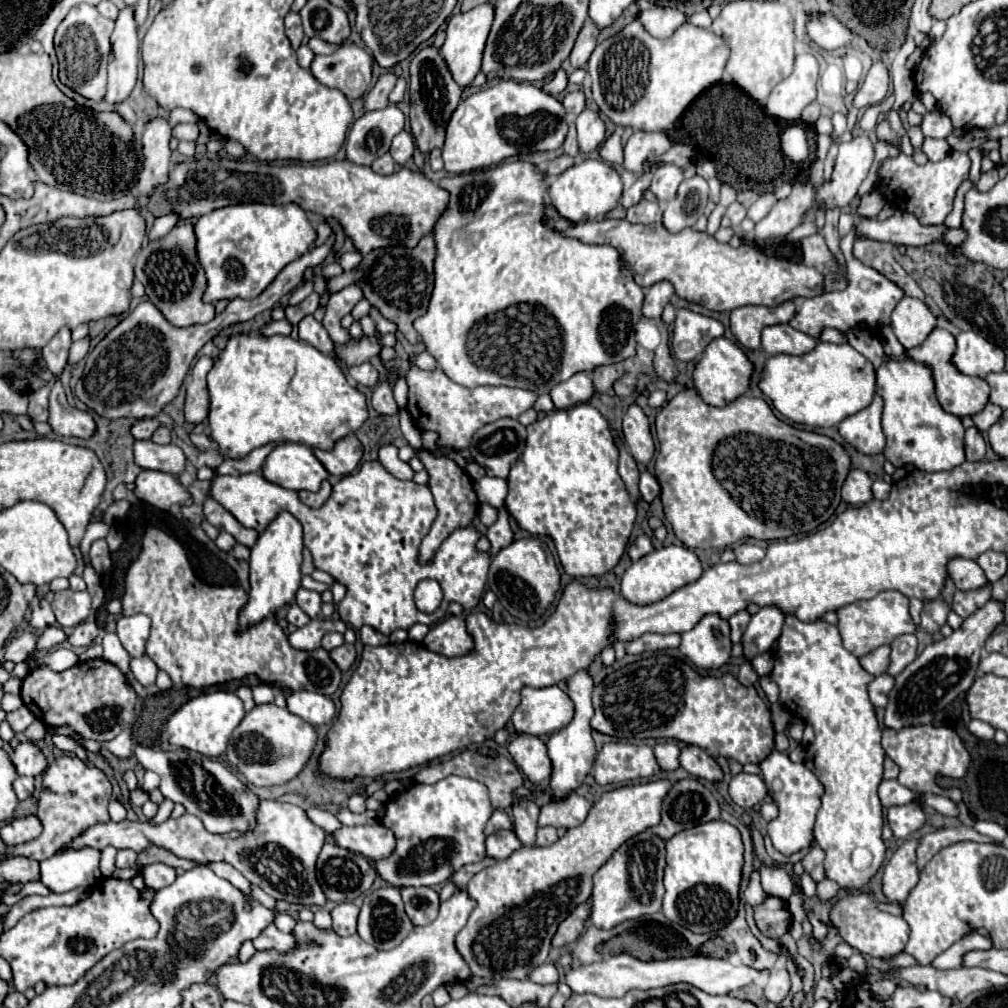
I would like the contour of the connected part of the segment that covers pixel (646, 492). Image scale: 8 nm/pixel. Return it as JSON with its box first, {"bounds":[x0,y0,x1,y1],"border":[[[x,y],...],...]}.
{"bounds":[640,471,660,503],"border":[[[644,471],[644,473],[640,475],[640,495],[642,495],[642,499],[644,499],[646,503],[650,503],[654,497],[658,497],[658,493],[660,493],[658,481],[656,481],[648,471]]]}

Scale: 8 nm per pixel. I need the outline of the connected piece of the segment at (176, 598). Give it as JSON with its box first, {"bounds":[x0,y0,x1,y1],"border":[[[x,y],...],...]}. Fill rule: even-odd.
{"bounds":[124,527,340,695],"border":[[[148,527],[144,541],[142,541],[142,553],[138,559],[130,565],[126,573],[126,589],[124,589],[124,615],[144,613],[152,619],[152,631],[146,643],[146,655],[158,665],[158,669],[166,671],[174,683],[174,687],[206,687],[206,685],[218,685],[232,679],[242,679],[246,675],[256,675],[266,683],[288,687],[290,691],[314,691],[322,695],[332,695],[340,687],[340,669],[330,659],[326,649],[314,649],[314,651],[298,651],[290,647],[288,637],[280,629],[280,625],[274,619],[264,619],[262,623],[250,627],[248,631],[238,633],[238,609],[248,601],[248,595],[242,587],[238,586],[213,586],[206,585],[196,579],[186,551],[182,545],[166,535],[164,531],[156,527]],[[272,657],[280,657],[286,665],[284,675],[274,675],[268,669],[268,663]]]}

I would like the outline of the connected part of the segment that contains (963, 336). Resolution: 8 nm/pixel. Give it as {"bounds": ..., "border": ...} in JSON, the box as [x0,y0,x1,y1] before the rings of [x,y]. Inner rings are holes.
{"bounds":[952,331,1004,377],"border":[[[962,331],[956,337],[952,363],[964,375],[986,377],[992,371],[1004,369],[1004,353],[1000,347],[976,335],[974,331]]]}

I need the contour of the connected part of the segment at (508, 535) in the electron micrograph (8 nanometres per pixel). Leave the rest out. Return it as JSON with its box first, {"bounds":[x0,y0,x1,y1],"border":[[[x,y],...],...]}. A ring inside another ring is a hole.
{"bounds":[486,507,514,553],"border":[[[500,507],[500,511],[498,511],[498,521],[492,527],[488,527],[486,537],[492,543],[492,553],[498,553],[502,547],[506,547],[514,541],[514,533],[510,527],[510,515],[504,507]]]}

